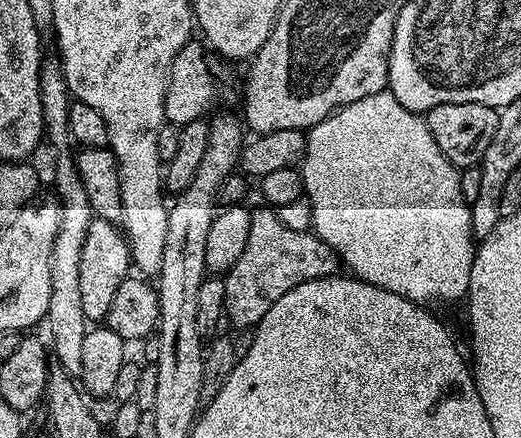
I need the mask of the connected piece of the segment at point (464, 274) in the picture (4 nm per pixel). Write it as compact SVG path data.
M389 91L368 95L368 99L356 99L356 103L348 103L342 109L337 109L336 112L309 129L306 133L306 155L302 159L300 172L304 196L311 203L313 233L324 243L328 243L328 247L332 247L339 262L345 268L347 265L350 268L347 270L358 280L367 281L369 285L387 289L404 299L419 303L458 301L461 297L463 300L469 294L476 248L470 206L460 191L459 170L455 169L453 163L443 155L440 147L436 147L436 139L432 139L432 131L428 131L425 116L408 111L408 107L401 105L394 98L394 94Z

